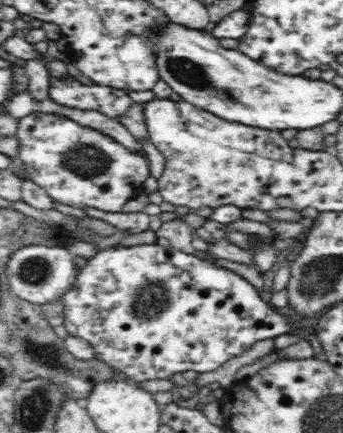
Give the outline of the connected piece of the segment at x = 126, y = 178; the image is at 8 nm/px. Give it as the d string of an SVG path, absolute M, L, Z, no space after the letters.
M31 113L18 121L16 137L20 146L17 157L25 164L27 179L45 189L51 200L73 208L121 212L125 203L144 191L142 183L150 176L148 159L142 153L133 153L109 135L84 127L65 116Z

